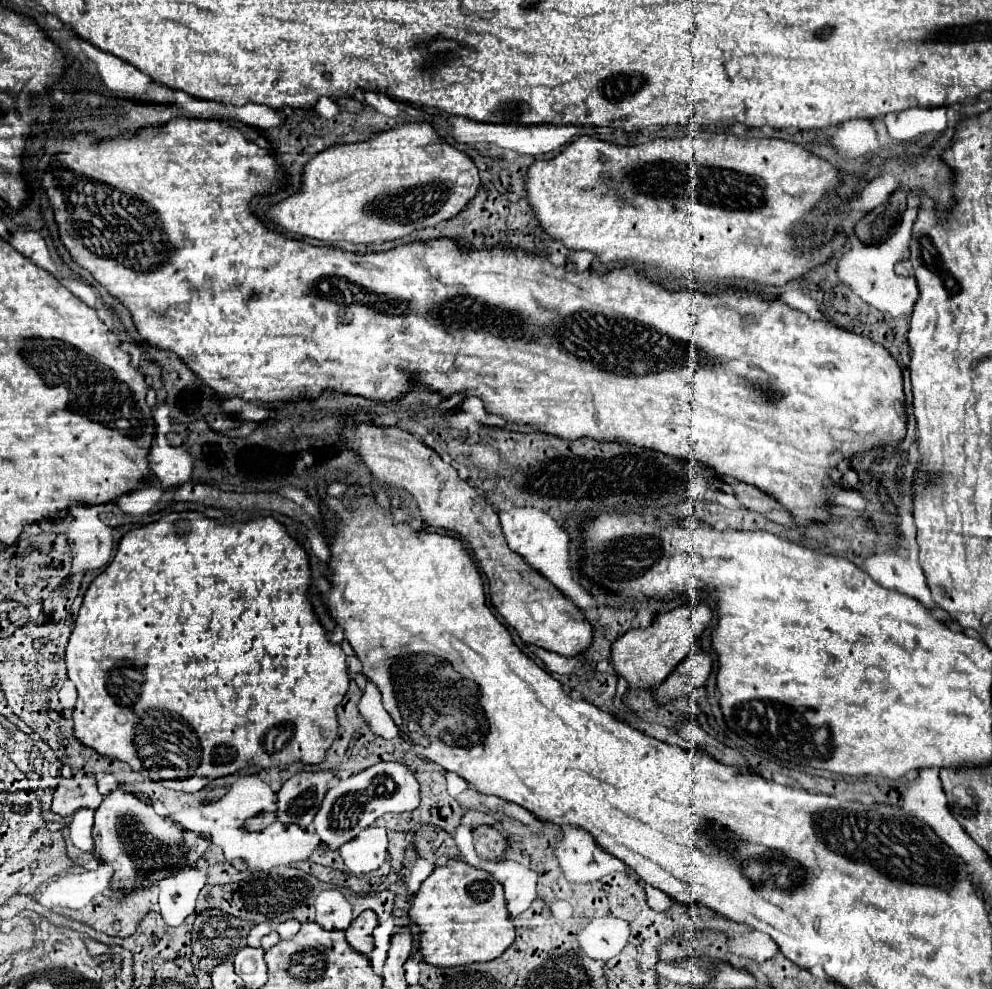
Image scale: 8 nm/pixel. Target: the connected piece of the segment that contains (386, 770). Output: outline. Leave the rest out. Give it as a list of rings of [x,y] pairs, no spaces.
[[[379,762],[359,774],[339,780],[323,798],[319,812],[315,814],[315,832],[321,842],[337,850],[345,842],[353,840],[361,830],[369,828],[385,812],[409,812],[419,804],[419,784],[407,766],[397,762]]]

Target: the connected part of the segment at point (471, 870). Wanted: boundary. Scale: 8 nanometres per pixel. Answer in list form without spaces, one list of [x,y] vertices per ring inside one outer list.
[[[451,858],[445,866],[437,866],[431,876],[421,884],[421,888],[413,896],[409,916],[421,928],[421,952],[425,962],[443,968],[493,960],[501,956],[501,952],[505,952],[505,948],[509,948],[515,940],[515,924],[505,906],[503,886],[493,878],[491,872],[455,858]]]

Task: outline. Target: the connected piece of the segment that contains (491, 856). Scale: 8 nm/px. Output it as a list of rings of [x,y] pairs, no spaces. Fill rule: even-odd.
[[[477,826],[473,830],[473,844],[475,844],[475,852],[479,854],[481,860],[487,862],[501,862],[505,860],[505,852],[509,848],[509,840],[505,836],[497,836],[497,828],[495,826]]]

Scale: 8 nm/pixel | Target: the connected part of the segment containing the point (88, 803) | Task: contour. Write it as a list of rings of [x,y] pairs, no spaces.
[[[57,786],[53,794],[51,810],[61,816],[71,816],[79,808],[97,808],[103,796],[97,792],[97,786]]]

